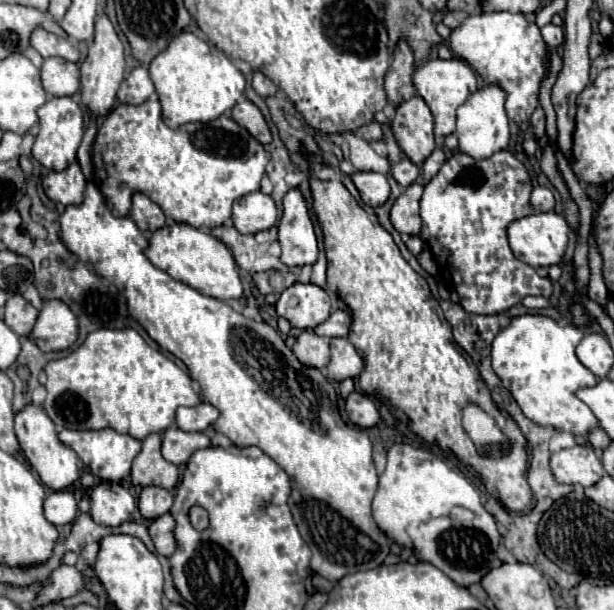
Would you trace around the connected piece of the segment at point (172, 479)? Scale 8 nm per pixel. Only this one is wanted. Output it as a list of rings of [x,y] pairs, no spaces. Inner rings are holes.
[[[149,434],[143,440],[143,450],[137,454],[131,468],[135,486],[161,486],[173,490],[179,482],[179,468],[161,456],[161,434]]]

